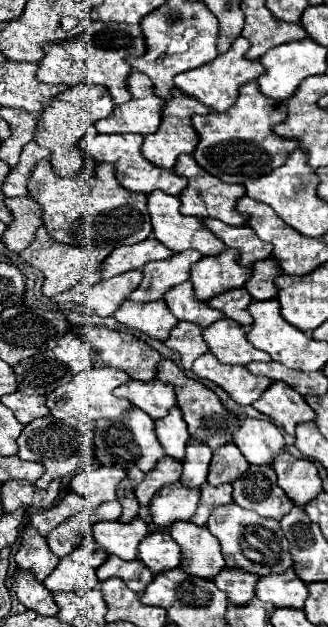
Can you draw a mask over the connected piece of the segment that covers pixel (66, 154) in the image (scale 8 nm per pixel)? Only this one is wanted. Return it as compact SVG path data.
M82 83L76 87L68 87L60 97L54 97L52 103L38 115L38 129L34 135L34 141L46 149L50 149L50 163L52 169L56 169L56 175L68 177L80 173L84 165L80 139L94 127L98 119L104 119L112 113L114 103L106 91L104 85L92 85Z

